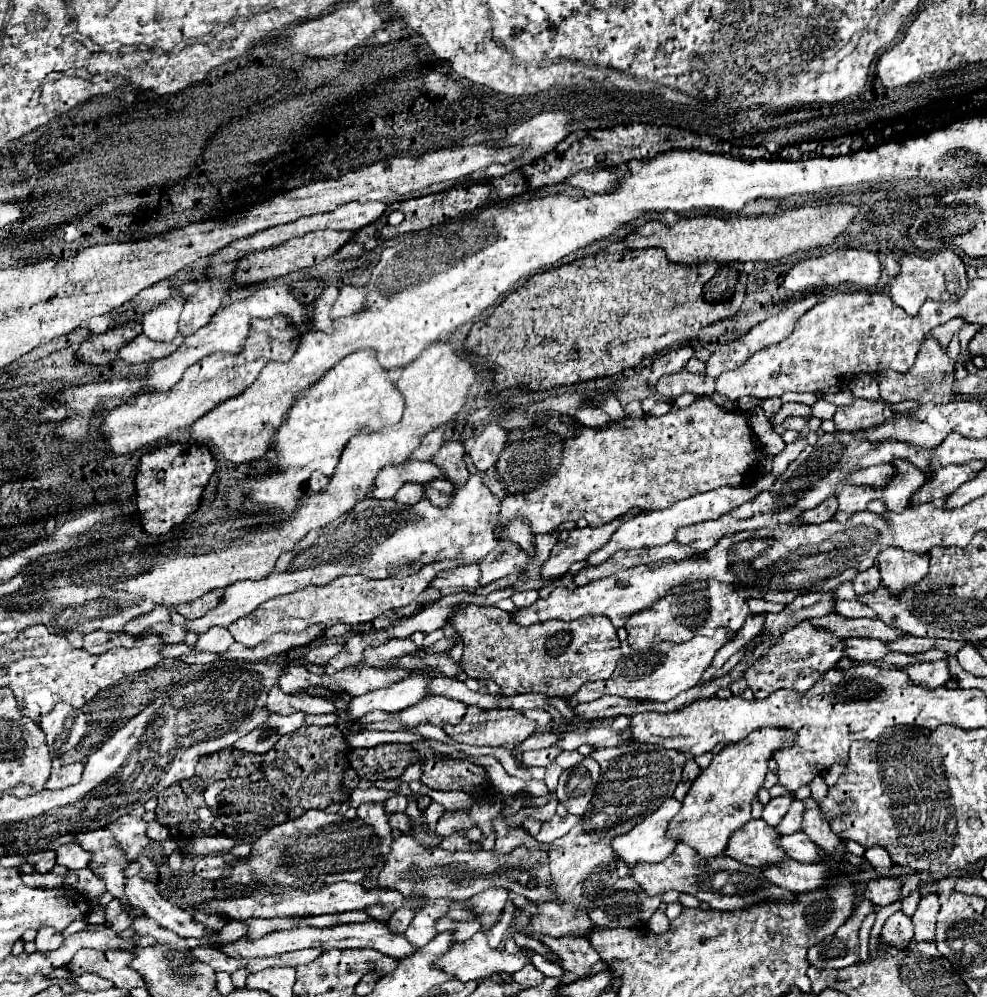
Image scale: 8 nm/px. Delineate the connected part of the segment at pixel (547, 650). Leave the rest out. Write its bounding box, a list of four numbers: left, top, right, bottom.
[452,605,620,697]

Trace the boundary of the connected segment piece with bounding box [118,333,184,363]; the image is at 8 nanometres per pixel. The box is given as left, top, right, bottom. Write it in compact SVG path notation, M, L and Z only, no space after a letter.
M144 333L134 337L128 345L124 345L118 353L118 357L122 361L128 361L128 363L144 363L144 361L154 361L154 359L162 359L170 353L174 353L174 349L184 341L184 337L178 333L178 337L166 345L166 343L156 343L156 341L150 341Z

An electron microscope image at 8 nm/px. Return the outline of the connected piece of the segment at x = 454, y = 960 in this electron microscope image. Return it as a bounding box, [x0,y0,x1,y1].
[434,933,530,981]

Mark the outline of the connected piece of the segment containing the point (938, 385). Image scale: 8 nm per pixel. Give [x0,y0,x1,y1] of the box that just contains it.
[878,339,954,403]

